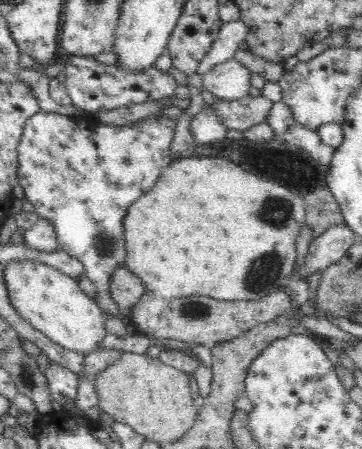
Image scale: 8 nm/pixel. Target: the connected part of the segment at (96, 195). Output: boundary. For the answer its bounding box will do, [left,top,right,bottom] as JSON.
[18,111,175,322]

